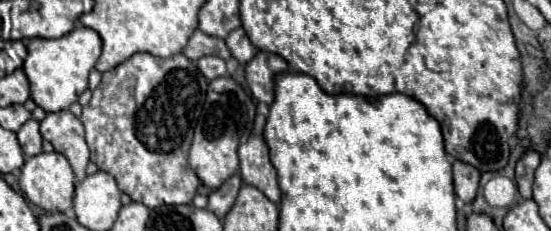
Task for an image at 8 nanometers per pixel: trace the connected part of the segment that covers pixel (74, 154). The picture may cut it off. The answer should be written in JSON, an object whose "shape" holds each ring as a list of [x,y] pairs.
{"shape":[[[69,110],[47,114],[41,122],[41,136],[53,144],[55,152],[63,154],[69,160],[77,180],[83,180],[87,176],[85,168],[89,162],[89,148],[79,118],[75,118]]]}

